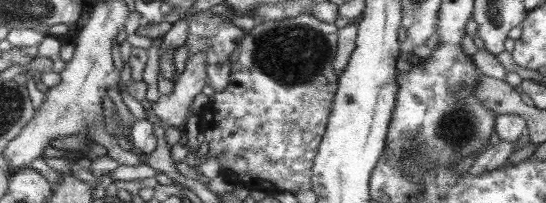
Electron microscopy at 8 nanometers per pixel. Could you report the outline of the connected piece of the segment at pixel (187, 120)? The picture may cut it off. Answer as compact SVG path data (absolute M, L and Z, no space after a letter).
M205 52L191 54L184 64L182 73L173 83L171 93L159 94L159 98L151 104L151 108L153 114L164 122L165 127L174 126L179 130L192 124L193 118L188 112L188 106L206 85Z

